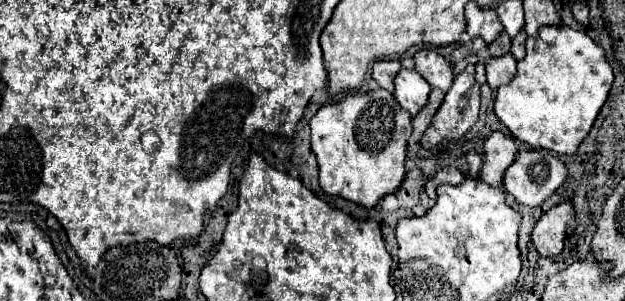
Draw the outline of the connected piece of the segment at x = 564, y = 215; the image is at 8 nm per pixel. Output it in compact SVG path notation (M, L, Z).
M570 200L550 208L534 226L532 244L540 256L558 256L564 250L564 238L574 234L576 216Z

